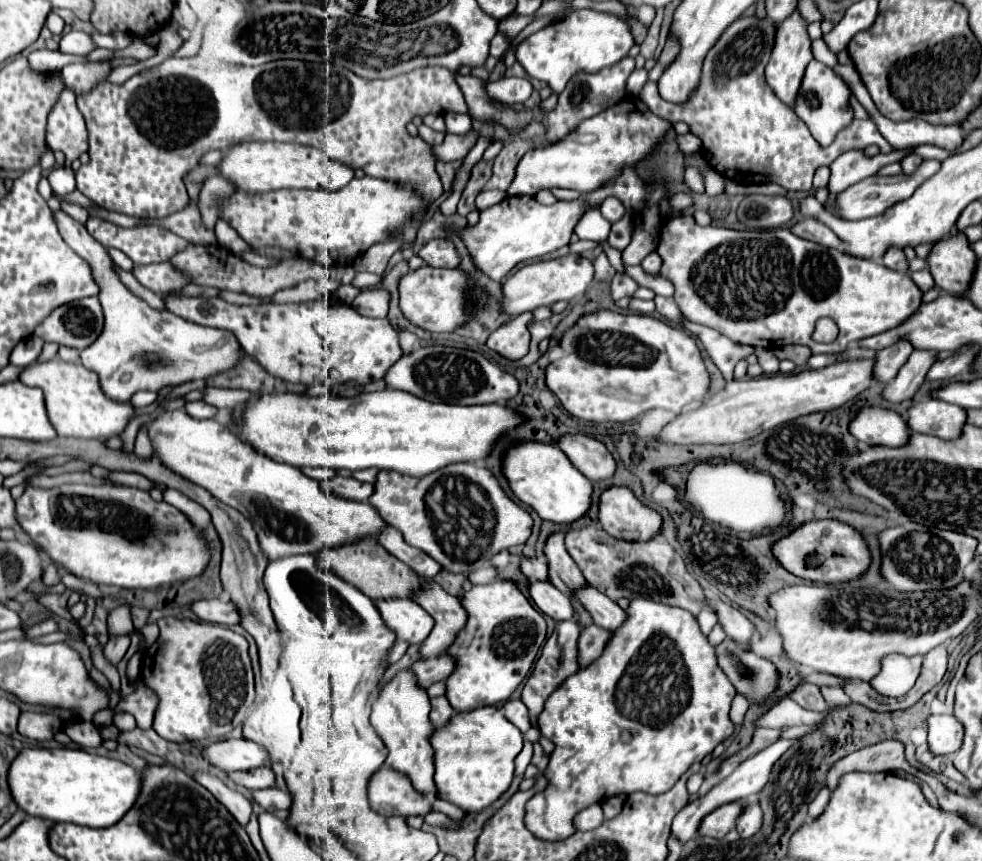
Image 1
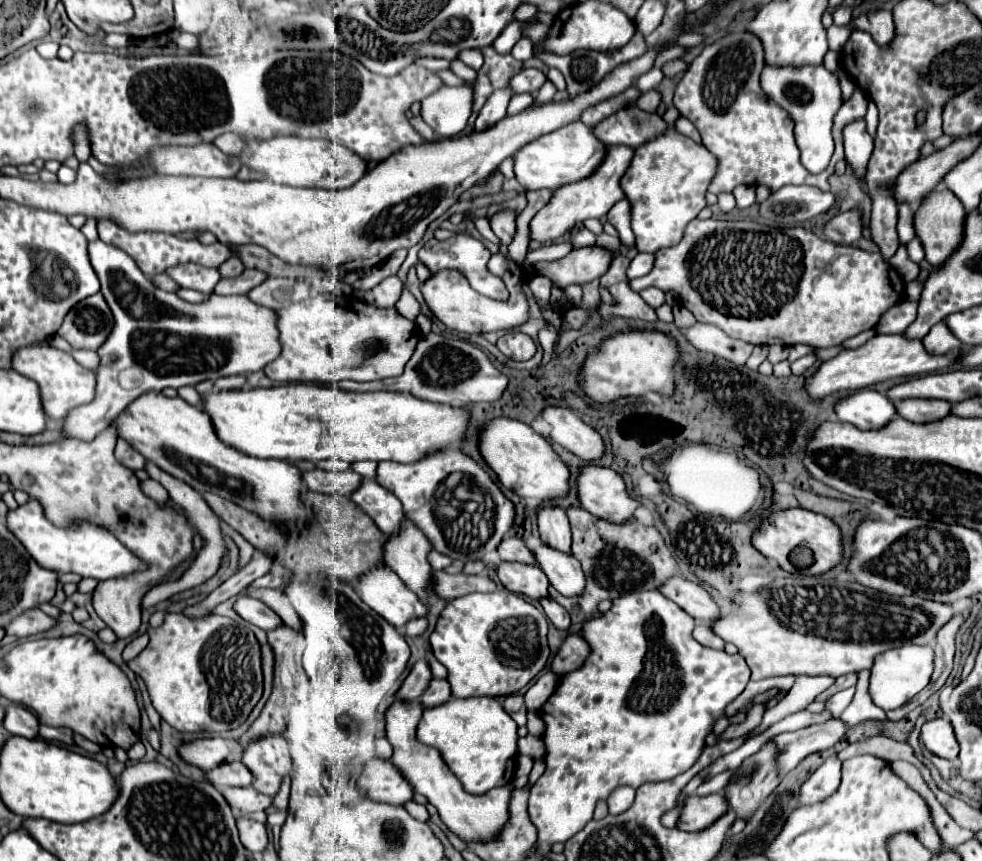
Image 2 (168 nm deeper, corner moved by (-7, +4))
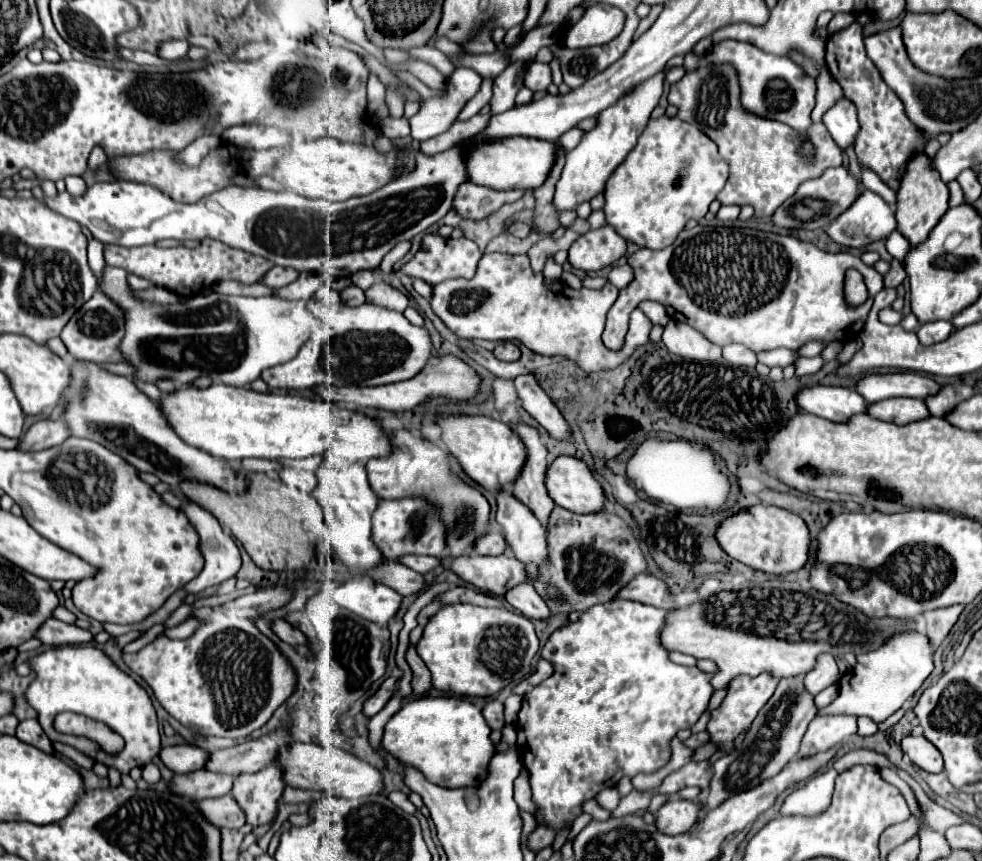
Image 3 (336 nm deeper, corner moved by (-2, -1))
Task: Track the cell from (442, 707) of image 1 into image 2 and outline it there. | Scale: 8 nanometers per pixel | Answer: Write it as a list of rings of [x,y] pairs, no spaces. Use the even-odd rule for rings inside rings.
[[[432,679],[430,687],[424,691],[424,695],[422,695],[420,701],[422,701],[424,707],[430,709],[430,707],[438,707],[438,705],[450,701],[450,699],[452,699],[450,683],[444,681],[444,679]]]

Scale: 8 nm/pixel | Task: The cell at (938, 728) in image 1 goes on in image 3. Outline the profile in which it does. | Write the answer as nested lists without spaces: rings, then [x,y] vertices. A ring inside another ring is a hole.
[[[909,734],[903,738],[901,742],[903,746],[903,754],[915,764],[919,766],[921,770],[925,772],[941,772],[943,770],[943,760],[941,760],[941,754],[933,748],[933,744],[921,736],[921,734]]]

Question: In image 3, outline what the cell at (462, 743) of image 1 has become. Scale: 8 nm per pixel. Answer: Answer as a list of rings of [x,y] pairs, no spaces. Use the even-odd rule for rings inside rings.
[[[419,696],[411,702],[405,702],[399,712],[395,712],[383,728],[381,744],[383,748],[397,758],[403,766],[419,770],[429,782],[443,788],[463,788],[469,784],[479,784],[485,778],[487,764],[495,752],[493,742],[489,740],[491,728],[481,716],[481,708],[473,702],[457,696]]]

